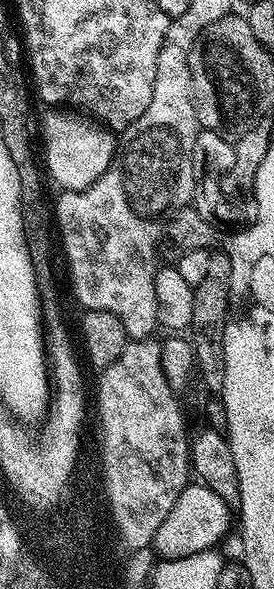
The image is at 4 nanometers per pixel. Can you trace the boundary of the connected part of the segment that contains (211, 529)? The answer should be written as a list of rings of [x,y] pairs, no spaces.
[[[188,483],[177,495],[177,503],[173,503],[173,511],[165,515],[161,527],[157,527],[157,535],[153,542],[153,549],[164,561],[185,559],[185,555],[206,553],[219,547],[223,536],[233,529],[233,509],[216,491],[200,483]]]

